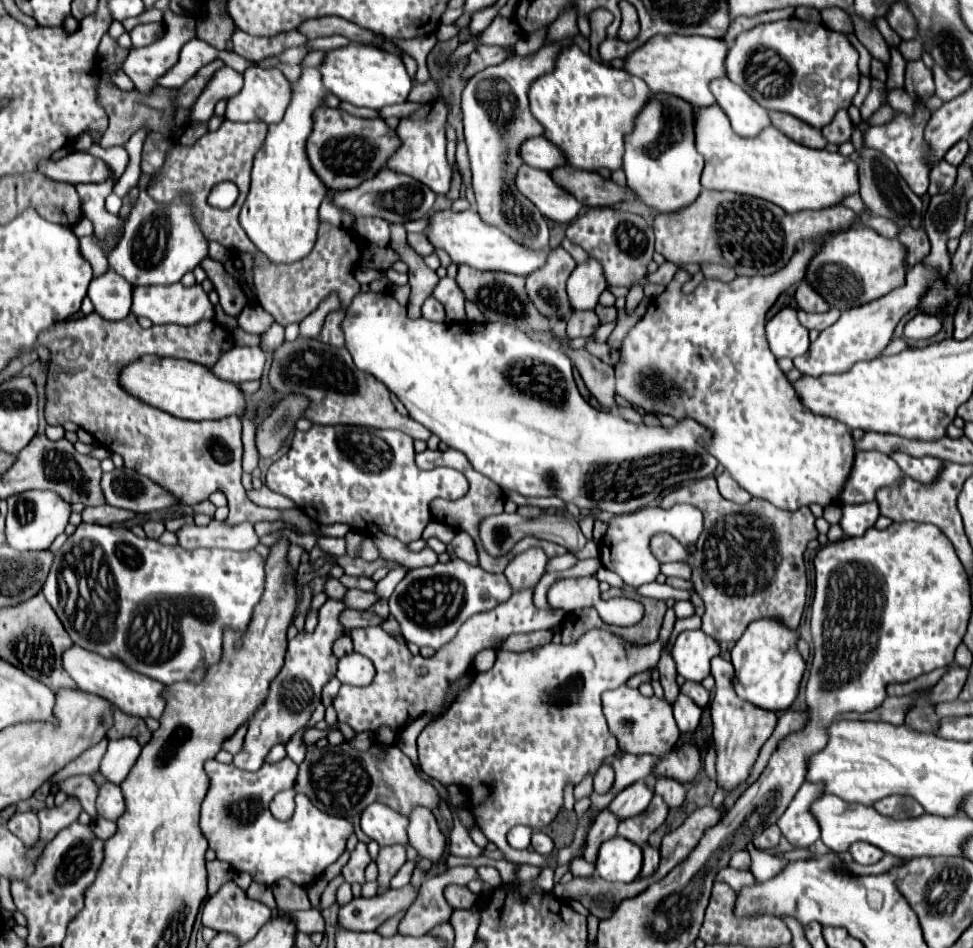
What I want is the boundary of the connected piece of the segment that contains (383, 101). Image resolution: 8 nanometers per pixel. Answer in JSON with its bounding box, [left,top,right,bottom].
[320,43,412,109]

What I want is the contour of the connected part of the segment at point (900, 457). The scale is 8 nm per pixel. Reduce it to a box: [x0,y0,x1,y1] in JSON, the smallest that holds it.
[890,453,944,483]

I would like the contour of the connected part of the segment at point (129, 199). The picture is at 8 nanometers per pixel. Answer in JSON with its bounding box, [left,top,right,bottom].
[118,185,140,223]

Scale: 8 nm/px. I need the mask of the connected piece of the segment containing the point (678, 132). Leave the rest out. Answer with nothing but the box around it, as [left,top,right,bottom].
[622,95,704,213]

